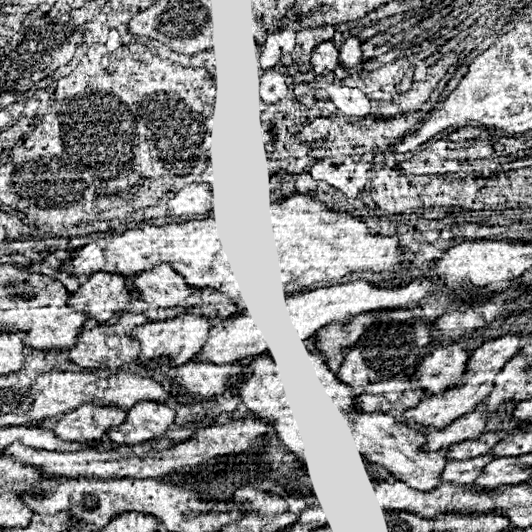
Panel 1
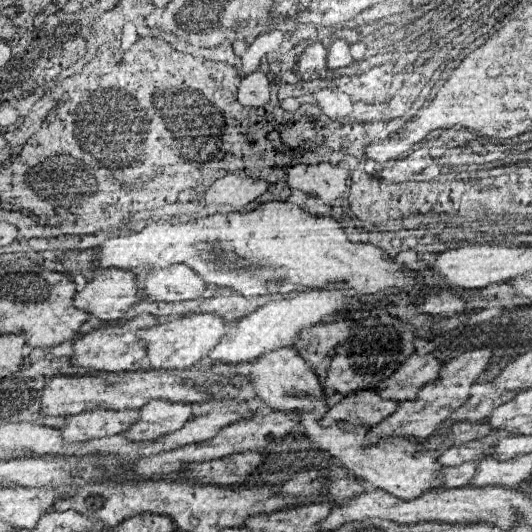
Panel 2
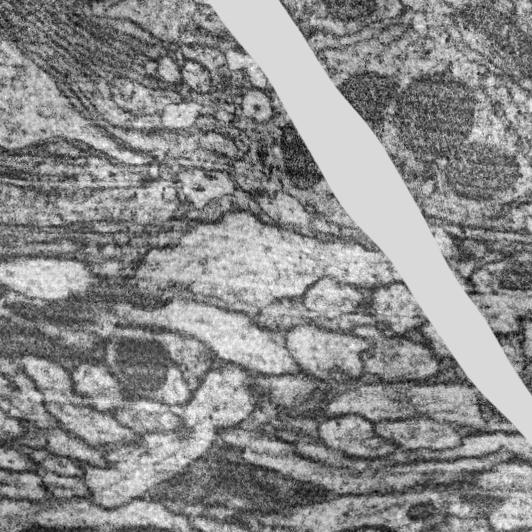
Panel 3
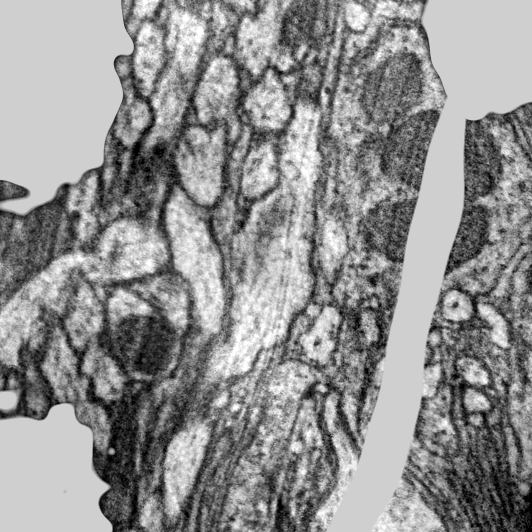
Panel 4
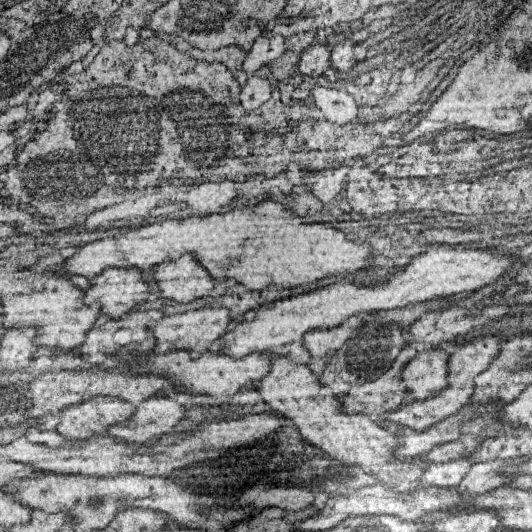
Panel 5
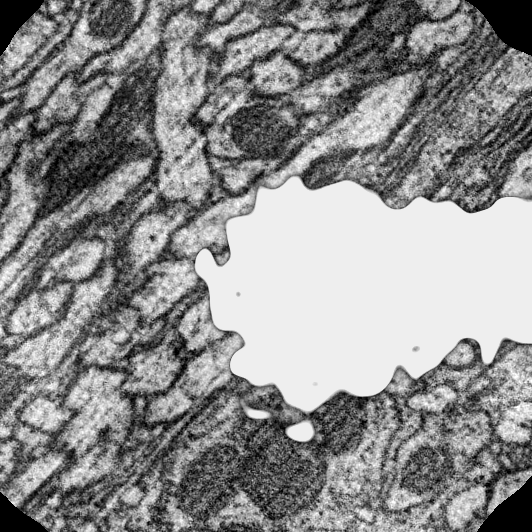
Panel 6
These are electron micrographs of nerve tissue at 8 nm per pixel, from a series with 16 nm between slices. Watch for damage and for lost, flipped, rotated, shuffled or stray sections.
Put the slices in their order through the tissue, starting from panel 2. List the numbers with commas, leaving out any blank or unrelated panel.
2, 4, 3, 1, 6, 5

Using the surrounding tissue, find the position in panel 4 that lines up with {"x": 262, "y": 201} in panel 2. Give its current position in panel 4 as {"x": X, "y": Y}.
{"x": 316, "y": 275}

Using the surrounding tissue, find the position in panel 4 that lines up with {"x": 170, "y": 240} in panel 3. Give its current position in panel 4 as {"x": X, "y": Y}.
{"x": 264, "y": 356}

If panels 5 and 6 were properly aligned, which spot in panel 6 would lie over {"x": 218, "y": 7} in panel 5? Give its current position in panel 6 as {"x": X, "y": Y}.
{"x": 441, "y": 462}

